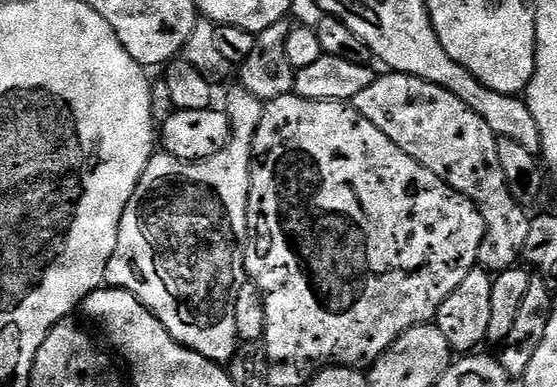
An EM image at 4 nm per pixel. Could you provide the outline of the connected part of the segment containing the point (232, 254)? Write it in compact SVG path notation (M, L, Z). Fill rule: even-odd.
M235 88L230 94L230 103L224 106L230 116L230 128L232 137L230 143L216 156L208 156L208 160L196 160L195 162L181 162L178 158L173 158L171 154L165 152L155 153L151 158L144 176L140 176L140 184L128 200L124 208L124 216L120 220L118 229L118 239L116 240L116 252L112 252L112 260L108 260L106 269L105 285L116 290L127 290L132 292L141 302L153 312L164 324L164 328L182 346L187 346L189 350L194 350L200 356L219 364L229 364L234 358L234 353L238 351L240 339L236 330L236 296L240 296L240 288L248 281L246 273L246 247L250 241L250 221L246 215L248 200L250 199L250 146L254 143L254 133L260 124L263 102L252 92L241 88Z

